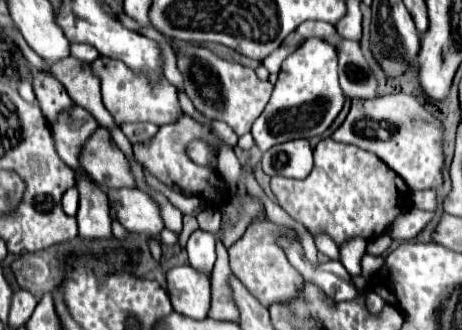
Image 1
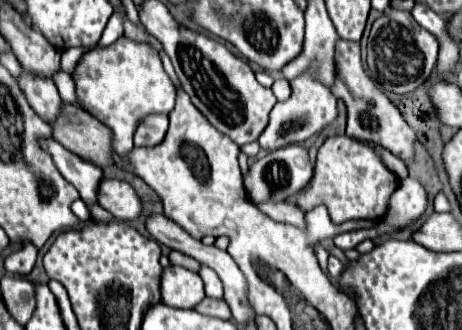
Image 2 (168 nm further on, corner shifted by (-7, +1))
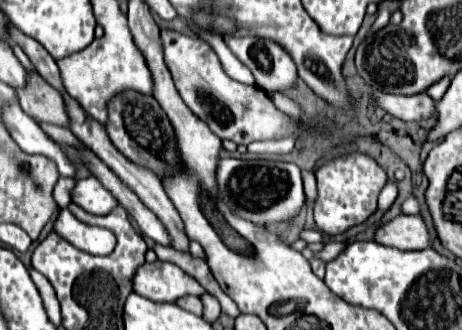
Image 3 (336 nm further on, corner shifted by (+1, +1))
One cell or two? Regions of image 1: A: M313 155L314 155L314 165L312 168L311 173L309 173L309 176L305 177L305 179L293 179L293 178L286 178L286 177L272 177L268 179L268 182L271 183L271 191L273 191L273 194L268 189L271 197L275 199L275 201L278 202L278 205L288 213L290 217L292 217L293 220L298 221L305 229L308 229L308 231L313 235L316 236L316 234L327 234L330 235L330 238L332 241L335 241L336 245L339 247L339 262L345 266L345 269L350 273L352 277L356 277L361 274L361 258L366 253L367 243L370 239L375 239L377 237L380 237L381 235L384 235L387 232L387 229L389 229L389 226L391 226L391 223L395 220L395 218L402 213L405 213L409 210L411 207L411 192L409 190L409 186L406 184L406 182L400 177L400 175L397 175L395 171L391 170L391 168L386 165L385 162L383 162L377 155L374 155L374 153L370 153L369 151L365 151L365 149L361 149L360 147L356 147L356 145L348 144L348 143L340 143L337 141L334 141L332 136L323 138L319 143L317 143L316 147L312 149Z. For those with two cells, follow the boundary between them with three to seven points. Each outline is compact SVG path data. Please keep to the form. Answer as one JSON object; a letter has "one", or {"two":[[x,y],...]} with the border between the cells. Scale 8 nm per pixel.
{"A":{"two":[[368,239],[362,236],[351,236],[338,245]]}}

